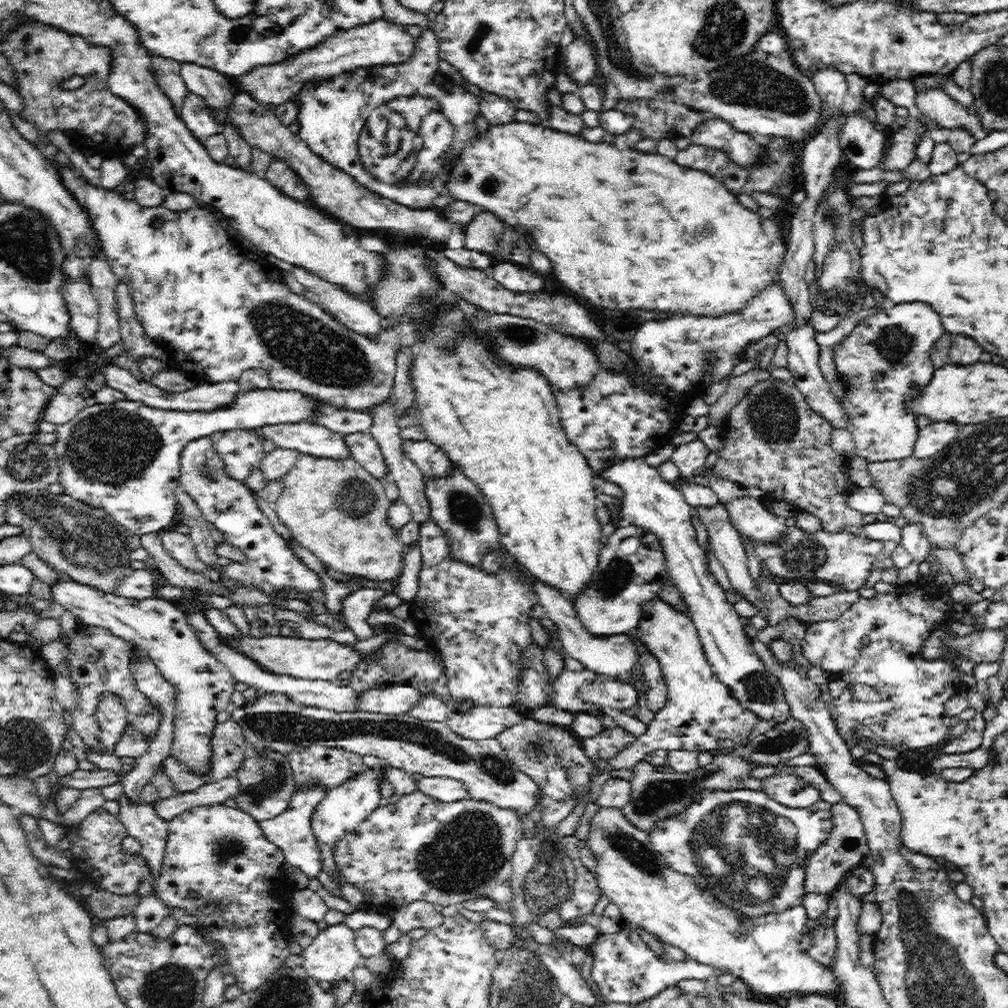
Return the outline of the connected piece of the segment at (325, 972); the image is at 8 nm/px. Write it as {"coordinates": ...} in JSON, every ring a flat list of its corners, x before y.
{"coordinates":[[344,923,328,926,305,948,303,967,307,974,318,982,340,984,342,980,350,980,353,970,362,963,361,953,355,945,355,931]]}

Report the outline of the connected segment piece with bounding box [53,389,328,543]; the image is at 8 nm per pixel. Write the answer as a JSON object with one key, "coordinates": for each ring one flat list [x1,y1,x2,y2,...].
{"coordinates":[[272,389,238,393,235,405,214,412,184,412,162,410,135,400,119,400,112,404,94,404,81,410,72,420,55,430,54,450,58,458,60,477,58,483,64,488,62,494,72,497,92,508,100,509,122,525,136,543,146,535,158,535,170,528,178,516,177,490,182,481,182,451,188,443,214,433,226,433,237,429,258,428,258,426,282,422,306,421,312,410,327,410,316,405,314,400,296,392]]}

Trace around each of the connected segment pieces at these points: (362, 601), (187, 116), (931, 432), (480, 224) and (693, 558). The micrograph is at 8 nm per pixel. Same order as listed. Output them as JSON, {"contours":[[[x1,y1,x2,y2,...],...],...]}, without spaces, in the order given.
{"contours":[[[363,587,344,599,343,613,347,627,352,629,359,640,370,638,374,634,368,625,368,620,375,611,374,602,385,594,383,589]],[[192,94,186,97,182,109,182,120,190,133,198,139,198,142,221,132,220,125,210,117,210,113,204,111,204,105,206,104,199,97]],[[934,420,920,429,915,456,926,458,940,453,947,444,956,441,962,426,955,420]],[[481,212,465,226,465,247,474,252,495,255,506,227,488,212]],[[628,459,616,463,601,478,623,488,621,516,624,523,636,525,658,539,664,553,666,571,679,588,688,615,695,622,706,658,733,699,760,721,774,722,774,727,794,720,783,687,748,643,740,615,734,605,728,602,726,591,710,571,708,556,698,544,698,532,692,522,693,507,687,503,683,494,674,484,664,481,659,470,648,467,644,459]]]}

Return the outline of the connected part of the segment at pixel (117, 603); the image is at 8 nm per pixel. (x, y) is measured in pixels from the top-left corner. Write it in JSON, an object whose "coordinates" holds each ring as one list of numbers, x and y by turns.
{"coordinates":[[74,581,54,586,54,601,69,609,83,624,109,630,153,660,161,676,177,691,173,701,175,718,170,757,180,761,194,775,210,775,206,783,212,783,213,758,216,755,212,742,218,714,227,710,232,702,237,683,224,665,204,648,180,605,158,596,142,600,124,598]]}

